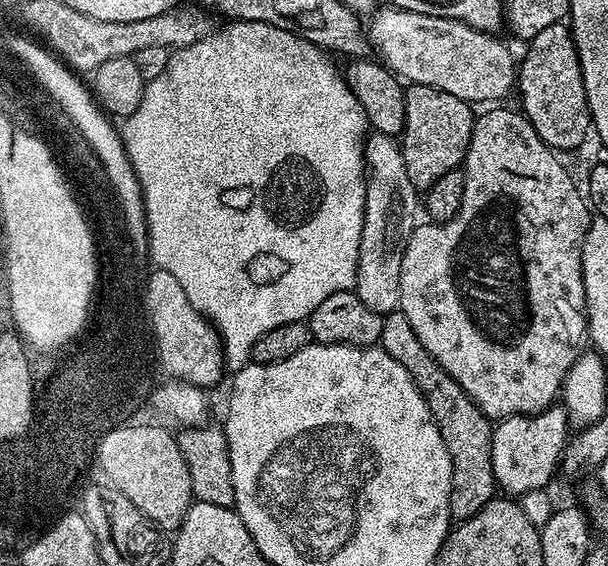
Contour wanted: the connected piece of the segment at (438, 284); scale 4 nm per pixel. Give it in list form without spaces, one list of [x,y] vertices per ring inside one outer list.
[[[519,109],[516,110],[488,110],[482,113],[476,119],[476,127],[472,129],[472,143],[468,146],[468,154],[464,157],[462,169],[464,171],[464,191],[462,192],[462,204],[458,208],[458,212],[449,220],[449,222],[441,222],[439,224],[427,224],[428,226],[417,225],[413,229],[411,236],[406,244],[406,252],[402,256],[402,276],[400,277],[400,309],[399,313],[406,316],[406,320],[410,322],[410,328],[414,328],[414,336],[418,336],[418,340],[422,340],[422,348],[426,348],[426,352],[430,352],[430,356],[434,356],[434,360],[438,360],[438,364],[446,371],[451,378],[459,384],[466,392],[466,396],[470,396],[470,400],[474,400],[474,404],[484,413],[489,420],[503,420],[512,417],[514,414],[537,414],[543,410],[547,410],[549,406],[557,401],[558,395],[561,393],[564,385],[564,378],[570,372],[570,368],[576,363],[582,351],[586,346],[586,335],[588,332],[588,316],[584,308],[584,281],[582,280],[582,244],[584,237],[588,231],[590,221],[590,207],[586,201],[585,195],[576,187],[574,179],[568,175],[568,170],[559,162],[557,151],[551,150],[538,136],[538,132],[534,132],[534,128],[524,117]]]

